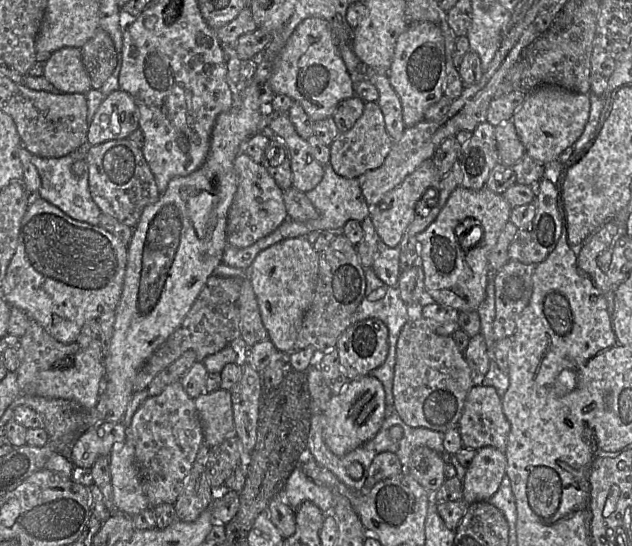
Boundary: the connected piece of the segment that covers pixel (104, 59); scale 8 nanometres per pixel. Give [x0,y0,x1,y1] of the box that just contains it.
[81,28,117,89]

